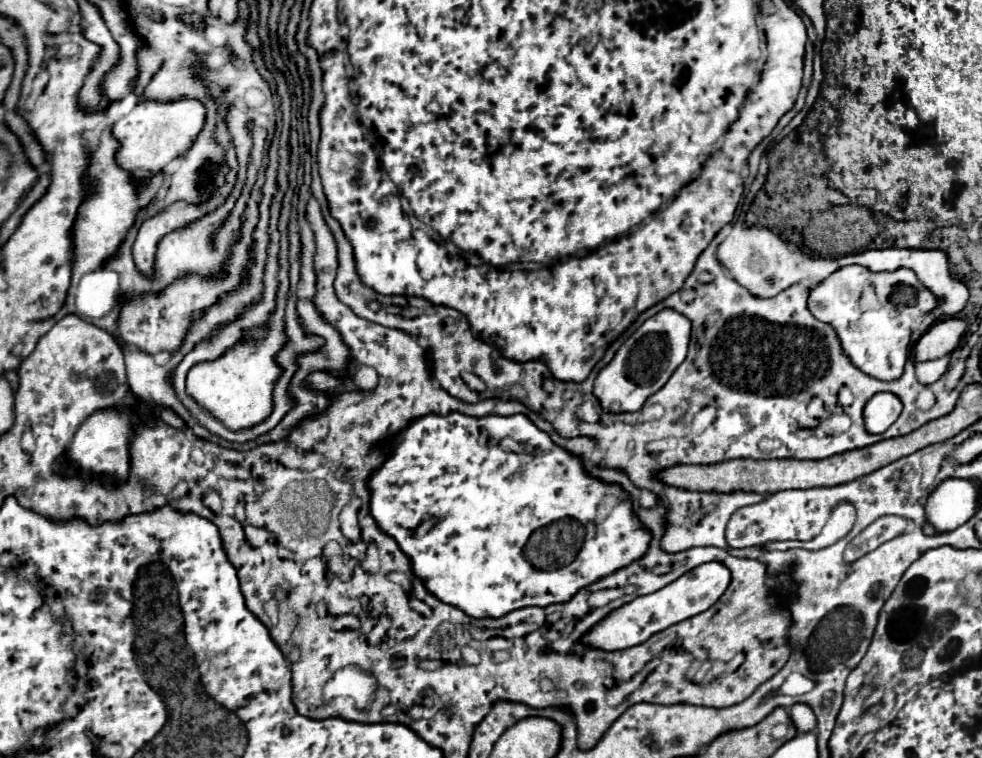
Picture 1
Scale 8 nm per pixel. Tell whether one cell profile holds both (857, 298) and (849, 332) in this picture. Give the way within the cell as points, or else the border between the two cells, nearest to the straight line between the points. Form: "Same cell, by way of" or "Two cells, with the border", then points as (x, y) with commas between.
Same cell, by way of (841, 331)

